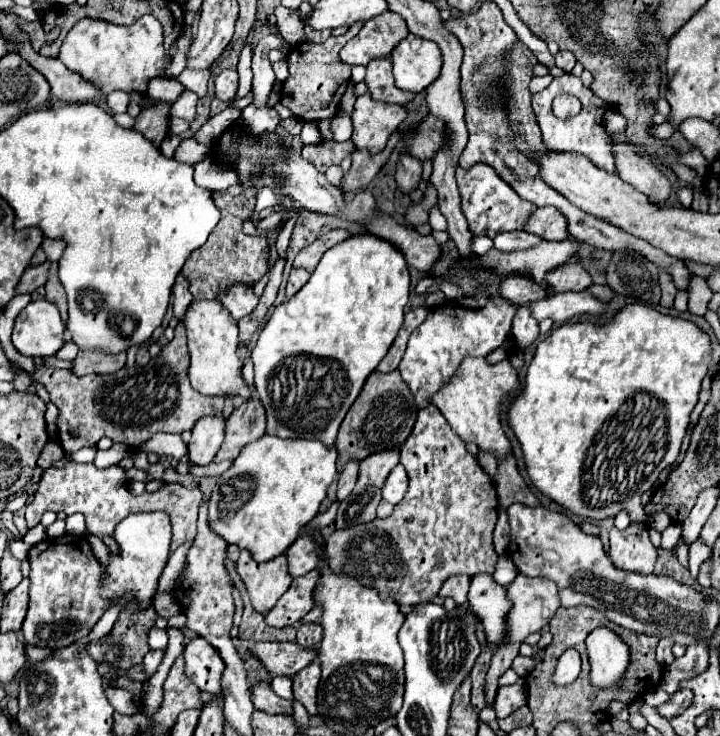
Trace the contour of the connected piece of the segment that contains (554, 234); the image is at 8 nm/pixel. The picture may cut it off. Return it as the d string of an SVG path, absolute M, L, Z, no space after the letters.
M552 205L550 207L538 207L530 215L526 231L536 233L536 235L544 237L546 241L564 241L568 237L566 217L562 217L562 213L558 213L558 209L554 209Z

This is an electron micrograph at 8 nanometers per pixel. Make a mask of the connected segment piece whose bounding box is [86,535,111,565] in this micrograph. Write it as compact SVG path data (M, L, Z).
M86 535L86 539L94 553L94 556L100 563L107 565L111 558L111 552L103 541L95 535Z

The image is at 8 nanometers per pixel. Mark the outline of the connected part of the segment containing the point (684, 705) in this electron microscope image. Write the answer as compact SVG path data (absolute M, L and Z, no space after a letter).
M678 689L678 691L670 697L668 703L664 703L662 707L658 707L658 711L660 711L660 715L664 715L666 719L670 719L670 717L674 717L674 715L684 713L684 711L692 705L692 701L694 701L694 691L690 691L690 689Z

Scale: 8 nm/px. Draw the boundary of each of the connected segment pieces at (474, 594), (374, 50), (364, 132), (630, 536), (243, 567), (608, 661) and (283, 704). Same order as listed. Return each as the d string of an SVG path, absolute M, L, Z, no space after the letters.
M480 573L470 583L468 601L470 601L470 609L482 621L488 641L492 645L504 643L504 633L506 633L504 617L510 609L510 601L506 599L506 589L498 585L488 573Z
M382 13L370 21L364 23L364 27L360 29L358 35L354 35L340 51L340 59L348 65L366 65L370 59L374 57L388 57L388 53L398 45L398 41L402 41L408 35L406 23L402 21L402 17L398 13Z
M364 93L356 99L354 105L352 141L358 149L370 149L370 153L380 153L386 147L388 137L400 127L404 119L406 109L402 105L378 103L368 93Z
M630 523L626 529L612 527L610 557L616 567L640 573L652 573L656 563L656 547L650 543L646 523Z
M244 549L238 557L236 571L248 589L252 607L258 613L270 611L276 605L276 601L288 591L292 583L292 577L288 573L286 555L276 557L274 561L258 563Z
M598 627L586 637L590 683L600 689L620 689L630 663L628 645L608 627Z
M256 681L250 689L252 693L252 703L256 709L260 711L268 711L268 713L292 713L292 705L290 701L278 697L268 681Z

